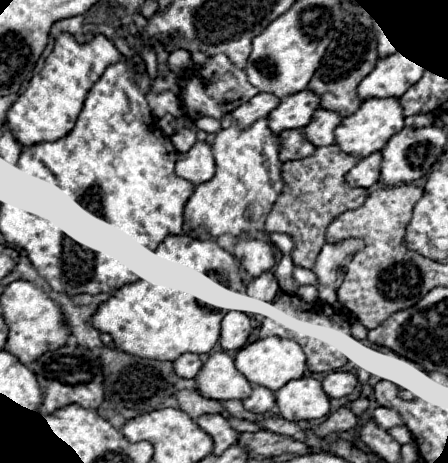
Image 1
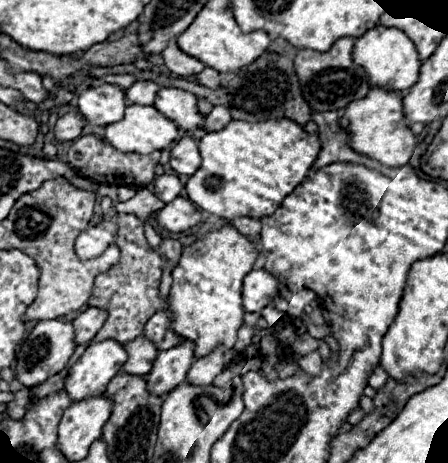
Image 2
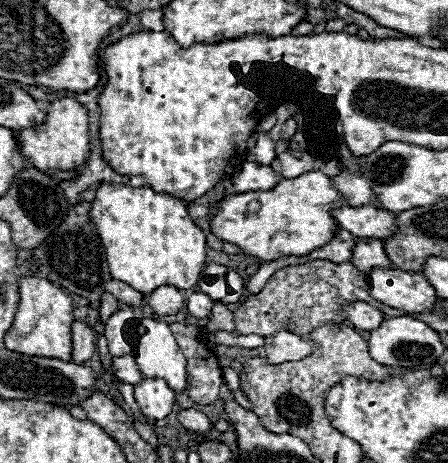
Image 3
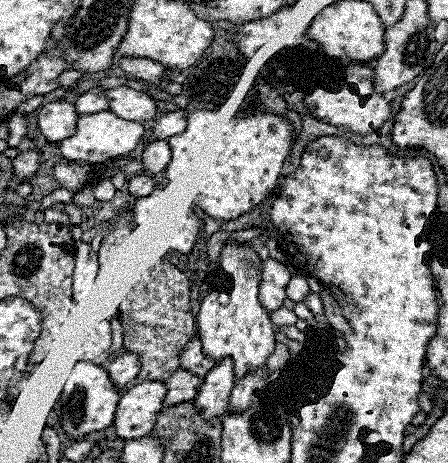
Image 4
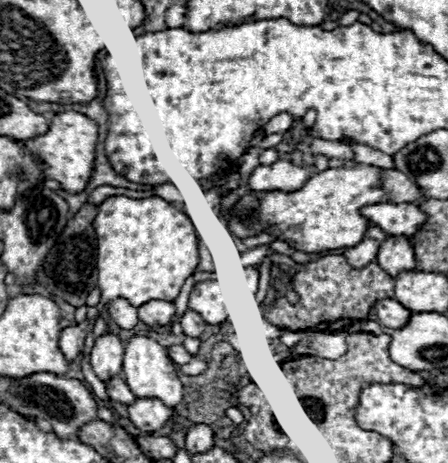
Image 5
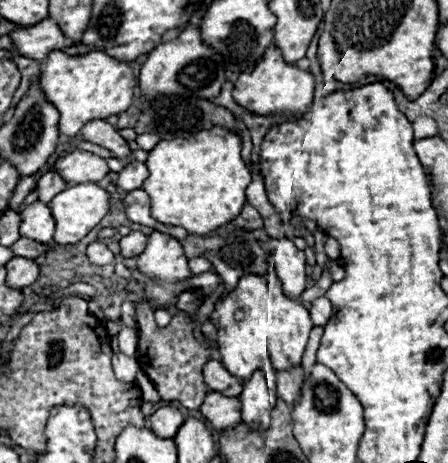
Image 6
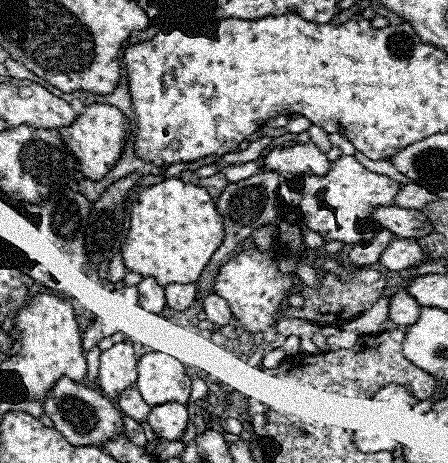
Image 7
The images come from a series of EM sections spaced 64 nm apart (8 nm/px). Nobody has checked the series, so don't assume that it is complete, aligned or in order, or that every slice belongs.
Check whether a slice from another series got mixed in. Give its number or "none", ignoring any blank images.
none

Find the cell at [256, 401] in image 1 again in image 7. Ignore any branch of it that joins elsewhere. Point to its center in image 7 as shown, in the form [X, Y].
[131, 402]

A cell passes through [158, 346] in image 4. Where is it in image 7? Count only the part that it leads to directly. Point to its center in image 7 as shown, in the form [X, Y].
[334, 301]

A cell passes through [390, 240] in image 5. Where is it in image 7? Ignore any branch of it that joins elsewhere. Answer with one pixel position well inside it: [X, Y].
[403, 253]

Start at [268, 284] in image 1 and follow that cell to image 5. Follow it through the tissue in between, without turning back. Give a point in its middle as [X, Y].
[194, 325]

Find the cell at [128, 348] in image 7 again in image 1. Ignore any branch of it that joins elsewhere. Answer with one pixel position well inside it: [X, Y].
[217, 378]

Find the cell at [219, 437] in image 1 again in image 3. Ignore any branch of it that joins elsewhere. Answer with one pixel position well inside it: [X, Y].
[83, 337]

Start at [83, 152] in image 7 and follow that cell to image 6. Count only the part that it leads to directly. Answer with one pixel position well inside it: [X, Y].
[273, 85]

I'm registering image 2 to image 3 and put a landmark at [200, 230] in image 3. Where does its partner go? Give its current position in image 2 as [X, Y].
[229, 221]

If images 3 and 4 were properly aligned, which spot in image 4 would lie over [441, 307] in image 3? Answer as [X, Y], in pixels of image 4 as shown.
[119, 438]

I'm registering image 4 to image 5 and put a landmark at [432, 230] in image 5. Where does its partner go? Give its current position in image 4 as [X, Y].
[191, 430]

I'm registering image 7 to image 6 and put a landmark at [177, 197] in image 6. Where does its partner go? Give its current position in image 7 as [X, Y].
[178, 253]

